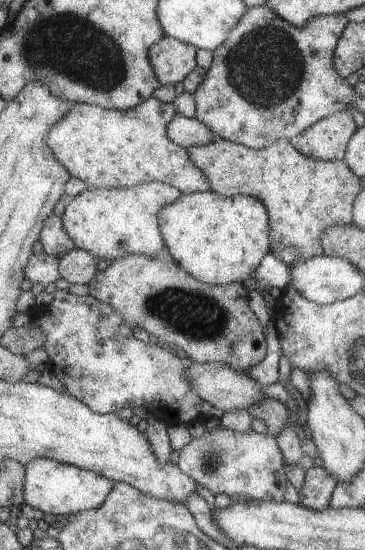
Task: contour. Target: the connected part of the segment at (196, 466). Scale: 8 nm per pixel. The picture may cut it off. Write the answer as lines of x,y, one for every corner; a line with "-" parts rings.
216,426
200,437
192,438
178,451
177,466
195,483
212,491
224,493
235,503
249,501
284,502
286,475
283,455
272,434
268,432
235,432

